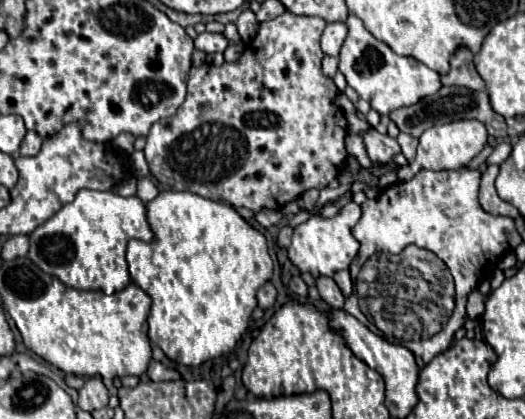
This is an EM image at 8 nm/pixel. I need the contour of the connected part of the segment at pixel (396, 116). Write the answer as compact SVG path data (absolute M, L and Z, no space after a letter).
M442 86L436 94L422 98L414 106L406 106L406 108L398 108L398 110L390 112L390 120L398 126L398 130L406 132L406 134L410 134L414 138L418 138L430 126L438 126L438 124L446 124L446 122L456 122L456 120L466 120L466 118L480 120L486 126L490 136L506 138L506 122L504 122L504 118L500 114L496 114L492 110L486 90L474 92L474 90L468 90L464 86Z

